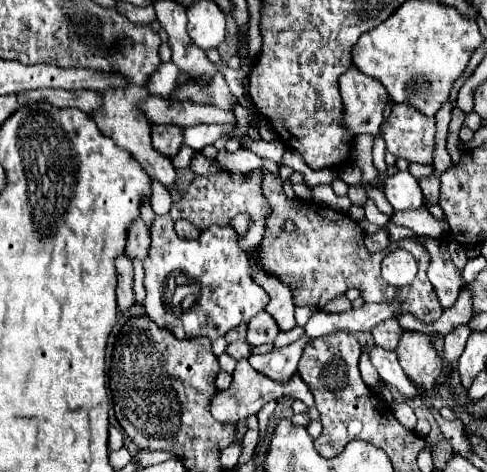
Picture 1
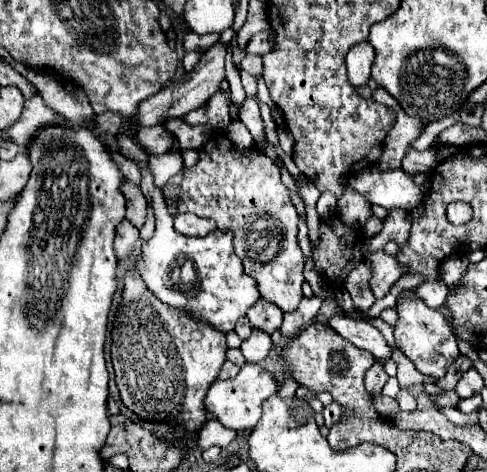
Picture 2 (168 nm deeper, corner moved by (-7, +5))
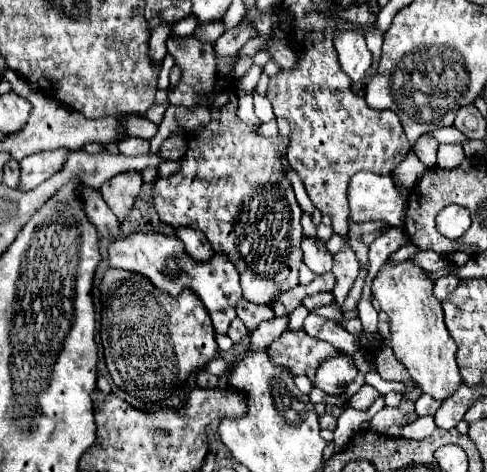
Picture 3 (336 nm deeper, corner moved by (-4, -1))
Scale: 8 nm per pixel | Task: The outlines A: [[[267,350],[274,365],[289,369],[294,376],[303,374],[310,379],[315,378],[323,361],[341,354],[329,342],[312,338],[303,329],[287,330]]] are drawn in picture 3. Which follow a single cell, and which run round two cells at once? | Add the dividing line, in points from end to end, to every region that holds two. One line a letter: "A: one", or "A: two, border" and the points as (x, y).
A: one

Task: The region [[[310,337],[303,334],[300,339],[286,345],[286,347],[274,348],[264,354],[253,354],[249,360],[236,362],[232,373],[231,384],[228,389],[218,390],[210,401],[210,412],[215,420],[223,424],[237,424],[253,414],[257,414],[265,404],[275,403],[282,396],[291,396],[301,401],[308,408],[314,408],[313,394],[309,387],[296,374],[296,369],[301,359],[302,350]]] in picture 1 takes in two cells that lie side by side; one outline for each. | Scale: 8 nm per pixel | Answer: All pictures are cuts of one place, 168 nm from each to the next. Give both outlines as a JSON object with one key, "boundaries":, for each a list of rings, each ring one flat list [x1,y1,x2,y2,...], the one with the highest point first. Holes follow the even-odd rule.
{"boundaries":[[[303,334,300,339,286,345,286,347,274,348,264,354,253,354,249,357,249,364,259,373,263,373,268,379,279,384,287,384,296,374,296,369,301,359,302,350,310,337]],[[242,360,236,362,236,366,234,366,231,384,228,385,228,389,218,390,217,393,214,393,209,407,211,415,219,423,237,424,249,416,257,414,265,404,275,403,275,400,282,396,291,396,305,403,308,408,314,408,313,394,310,393,309,387,302,381,301,376,294,374,287,384,279,384,253,369,248,360]]]}

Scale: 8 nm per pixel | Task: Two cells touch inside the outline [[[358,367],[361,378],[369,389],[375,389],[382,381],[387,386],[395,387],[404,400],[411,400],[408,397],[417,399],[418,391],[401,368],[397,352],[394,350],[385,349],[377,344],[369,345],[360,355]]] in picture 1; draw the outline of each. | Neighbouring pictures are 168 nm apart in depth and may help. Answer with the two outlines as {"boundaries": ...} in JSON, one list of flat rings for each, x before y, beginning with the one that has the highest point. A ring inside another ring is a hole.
{"boundaries":[[[369,345,365,349,369,356,370,364,379,372,380,380,388,386,393,386,403,395,404,400,411,400,408,397,417,399,417,389,413,386,412,380,407,377,405,371,397,358,397,352,380,347,380,345]],[[362,352,362,355,360,355,358,367,365,385,367,385,369,389,375,389,381,380,377,369,370,364,370,359,366,352]]]}

